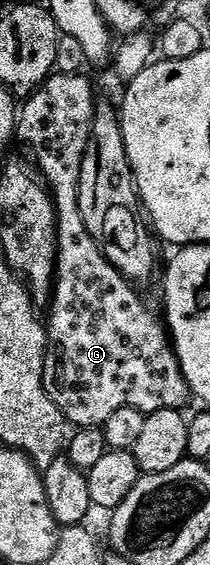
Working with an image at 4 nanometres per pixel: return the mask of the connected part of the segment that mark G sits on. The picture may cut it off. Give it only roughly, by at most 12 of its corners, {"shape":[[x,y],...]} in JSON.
{"shape":[[53,73],[16,138],[56,206],[44,387],[76,428],[194,395],[78,204],[97,99]]}

